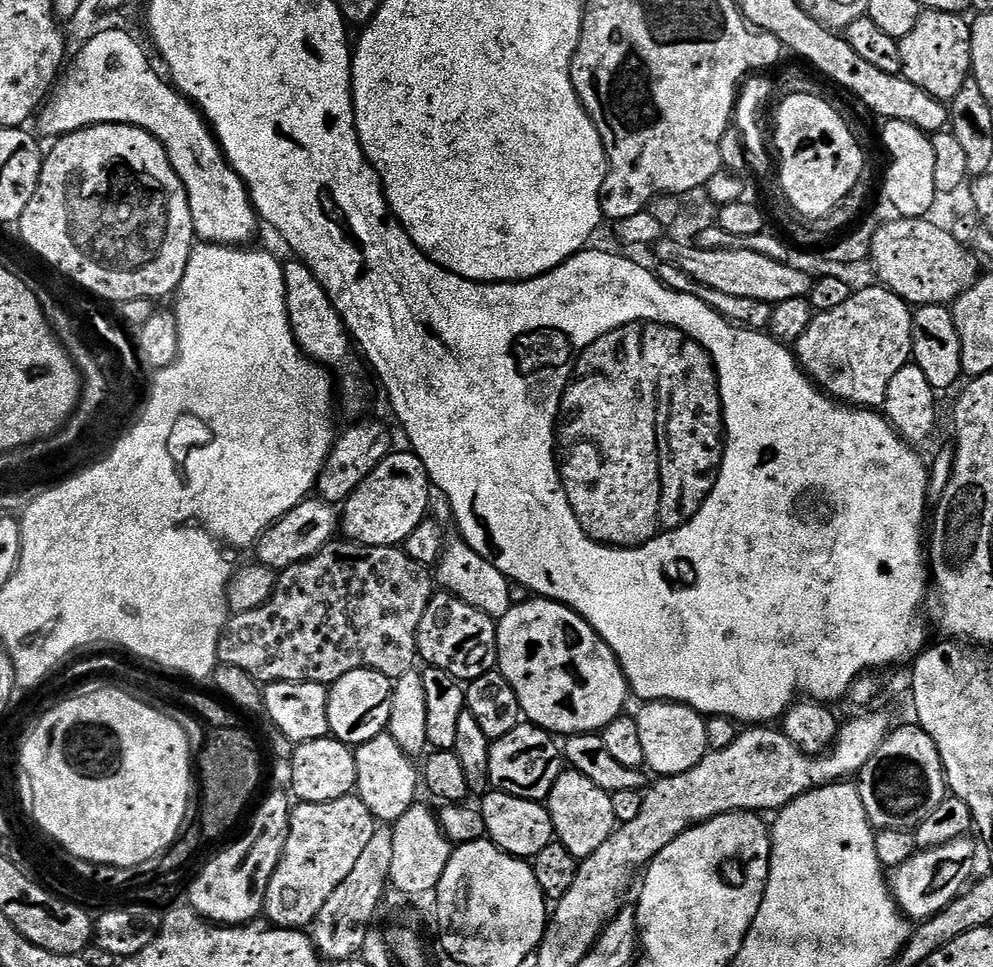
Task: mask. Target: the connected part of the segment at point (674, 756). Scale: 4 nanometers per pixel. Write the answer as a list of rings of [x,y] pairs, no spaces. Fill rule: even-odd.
[[[670,700],[644,702],[639,707],[640,713],[636,712],[634,717],[638,726],[639,741],[642,742],[644,764],[652,767],[656,771],[657,777],[682,774],[686,770],[698,766],[698,762],[702,762],[702,758],[708,755],[710,749],[707,740],[707,719],[699,712],[685,704],[674,704]]]

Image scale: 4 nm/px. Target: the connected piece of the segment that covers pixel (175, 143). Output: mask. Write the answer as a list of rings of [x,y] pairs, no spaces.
[[[108,28],[90,37],[84,49],[73,60],[71,57],[50,102],[38,113],[40,128],[56,138],[95,124],[133,124],[145,128],[164,147],[178,178],[186,186],[196,236],[213,244],[251,245],[258,217],[243,178],[221,152],[200,109],[161,76],[152,69],[143,46],[130,33]]]

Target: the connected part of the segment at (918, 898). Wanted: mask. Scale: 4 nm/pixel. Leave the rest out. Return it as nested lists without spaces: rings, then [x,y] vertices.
[[[958,839],[938,845],[937,848],[917,851],[912,859],[891,873],[890,891],[905,917],[916,922],[927,920],[929,916],[948,907],[961,892],[965,891],[966,885],[973,879],[972,863],[976,860],[977,841],[970,839]]]

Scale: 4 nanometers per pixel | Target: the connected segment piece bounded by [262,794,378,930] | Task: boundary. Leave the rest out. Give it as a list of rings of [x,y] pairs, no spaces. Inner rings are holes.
[[[343,796],[334,802],[321,804],[297,803],[291,809],[289,818],[288,840],[285,842],[284,854],[280,864],[273,871],[265,892],[263,915],[269,916],[271,923],[278,928],[303,929],[311,925],[338,886],[346,881],[346,876],[354,869],[354,864],[361,857],[362,851],[374,837],[378,821],[370,814],[370,810],[360,800],[359,796]]]

